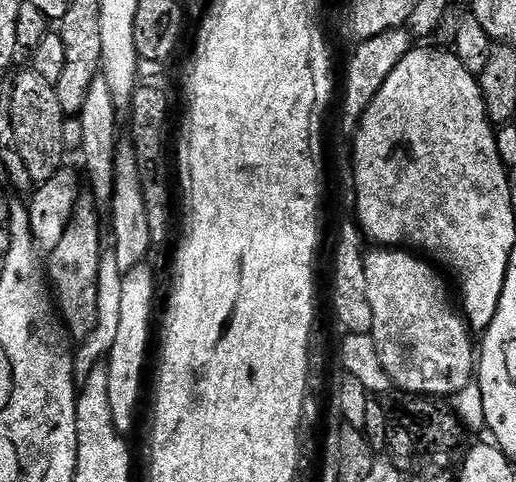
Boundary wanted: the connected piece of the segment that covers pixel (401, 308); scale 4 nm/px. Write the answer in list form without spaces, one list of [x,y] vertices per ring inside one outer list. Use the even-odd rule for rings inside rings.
[[[383,246],[372,251],[364,257],[366,294],[370,297],[370,311],[374,313],[374,326],[370,335],[389,381],[412,396],[455,397],[474,380],[474,336],[454,303],[453,293],[452,296],[448,293],[443,278],[439,276],[441,273],[427,259],[408,250]]]

